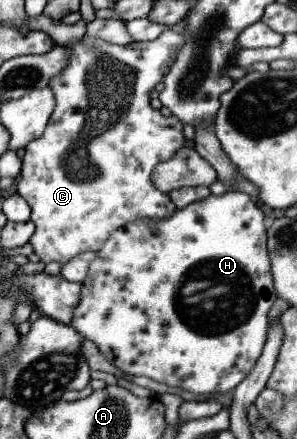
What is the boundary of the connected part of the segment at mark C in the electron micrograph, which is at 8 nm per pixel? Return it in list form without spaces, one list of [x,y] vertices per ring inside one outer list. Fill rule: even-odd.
[[[185,20],[175,24],[175,26],[171,26],[171,28],[167,28],[157,40],[129,44],[133,48],[109,44],[105,40],[97,40],[95,36],[87,36],[87,34],[81,40],[69,42],[65,46],[65,50],[69,52],[67,64],[57,76],[53,76],[53,80],[49,80],[49,88],[53,90],[53,96],[55,96],[55,110],[53,110],[53,114],[51,114],[51,118],[47,122],[47,128],[45,128],[43,136],[27,144],[25,158],[23,158],[23,170],[21,170],[21,176],[17,180],[17,194],[21,194],[27,200],[27,204],[31,206],[31,220],[35,222],[35,236],[31,236],[29,244],[33,246],[35,254],[41,258],[43,264],[59,262],[63,266],[71,258],[75,258],[77,254],[87,252],[85,248],[101,248],[101,244],[105,244],[105,240],[111,236],[111,232],[115,232],[117,228],[123,228],[129,222],[137,222],[137,220],[145,220],[145,218],[147,220],[163,220],[163,218],[169,218],[175,212],[175,204],[169,200],[169,194],[157,190],[155,184],[151,184],[151,174],[157,168],[157,164],[173,158],[185,146],[185,134],[183,134],[183,124],[175,116],[165,118],[161,112],[151,108],[151,90],[163,80],[163,76],[167,74],[169,66],[175,62],[175,54],[183,46],[181,44],[183,38],[185,38]]]

